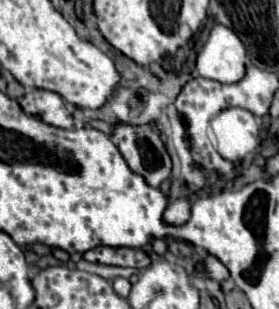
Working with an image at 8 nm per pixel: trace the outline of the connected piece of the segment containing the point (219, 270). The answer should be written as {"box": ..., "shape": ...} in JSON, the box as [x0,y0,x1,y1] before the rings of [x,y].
{"box":[203,256,229,282],"shape":[[[207,256],[207,260],[205,260],[205,274],[203,276],[211,276],[211,278],[223,282],[223,280],[229,280],[229,270],[217,258]]]}

